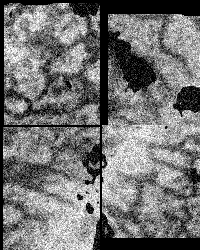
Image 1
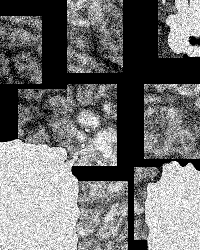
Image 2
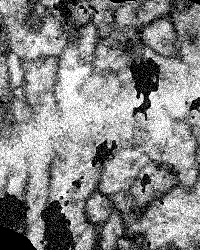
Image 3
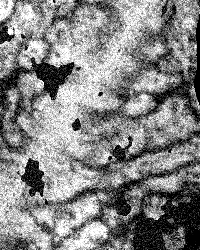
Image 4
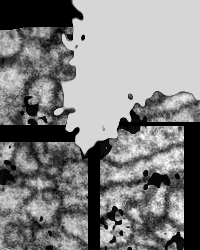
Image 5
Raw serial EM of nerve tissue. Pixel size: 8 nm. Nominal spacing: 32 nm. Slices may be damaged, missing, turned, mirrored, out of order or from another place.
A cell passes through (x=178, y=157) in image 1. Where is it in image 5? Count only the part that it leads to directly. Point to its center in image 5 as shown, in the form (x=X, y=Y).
(x=43, y=208)

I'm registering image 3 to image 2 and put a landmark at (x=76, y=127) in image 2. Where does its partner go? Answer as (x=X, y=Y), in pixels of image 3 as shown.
(x=89, y=199)

